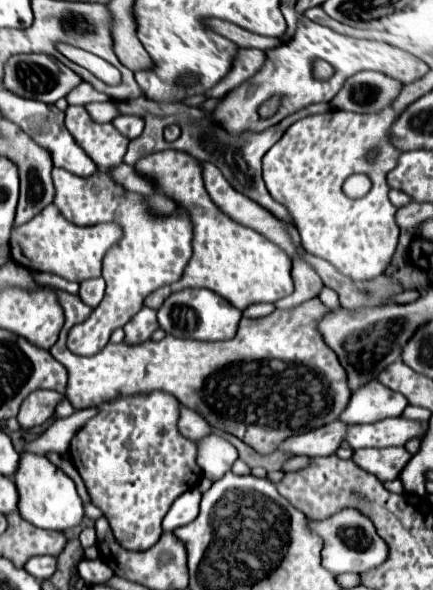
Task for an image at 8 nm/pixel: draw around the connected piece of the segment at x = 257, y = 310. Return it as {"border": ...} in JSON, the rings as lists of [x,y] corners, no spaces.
{"border":[[[261,303],[261,305],[251,305],[249,309],[245,309],[245,311],[243,311],[243,317],[263,317],[263,315],[273,313],[273,311],[275,311],[273,305]]]}

